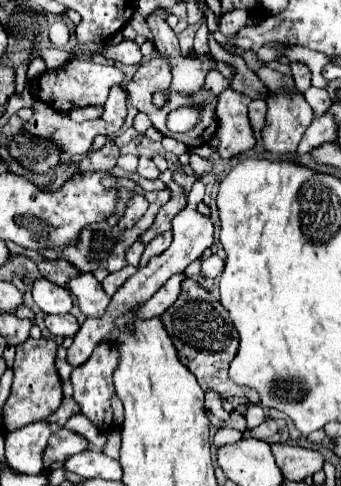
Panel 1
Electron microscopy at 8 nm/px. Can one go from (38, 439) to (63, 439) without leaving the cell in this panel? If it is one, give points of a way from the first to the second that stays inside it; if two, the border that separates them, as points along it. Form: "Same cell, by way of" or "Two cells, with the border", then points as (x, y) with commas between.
Two cells, with the border (43, 471), (44, 452), (53, 434)

